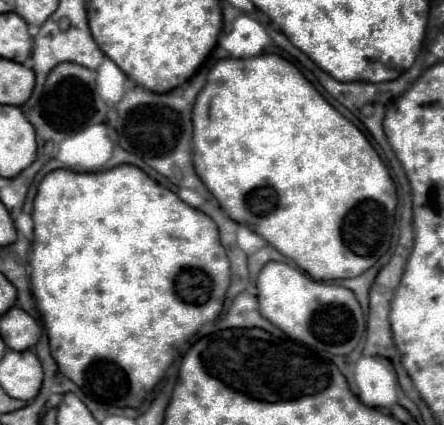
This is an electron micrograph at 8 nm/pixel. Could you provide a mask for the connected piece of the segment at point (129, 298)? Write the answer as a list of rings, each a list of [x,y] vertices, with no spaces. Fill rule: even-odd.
[[[118,165],[114,169],[98,173],[76,173],[68,169],[56,169],[48,173],[38,185],[34,207],[36,207],[36,235],[34,235],[36,251],[32,243],[34,271],[30,273],[30,281],[36,307],[44,319],[44,327],[50,337],[50,351],[58,363],[58,369],[72,383],[76,383],[90,399],[98,403],[114,407],[138,407],[144,401],[144,397],[156,387],[156,383],[164,375],[166,367],[174,361],[176,351],[186,343],[186,339],[194,335],[204,323],[214,321],[222,311],[224,295],[230,285],[230,263],[224,247],[220,245],[216,223],[202,211],[192,209],[190,205],[180,201],[176,193],[158,185],[154,179],[150,179],[142,169],[134,165]]]

